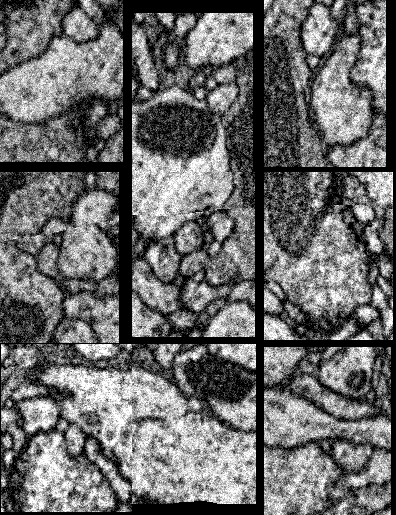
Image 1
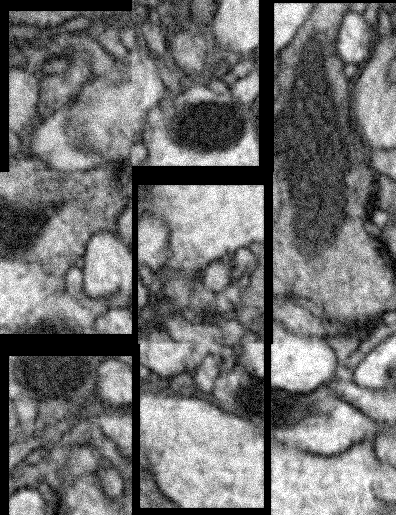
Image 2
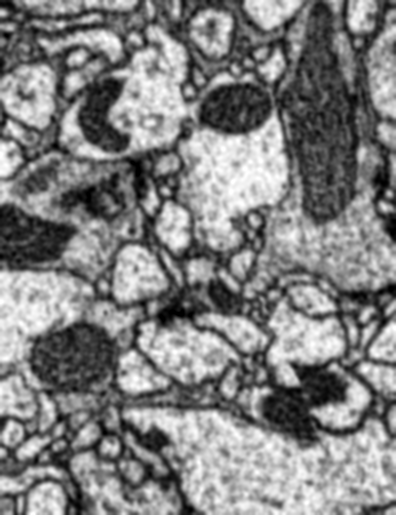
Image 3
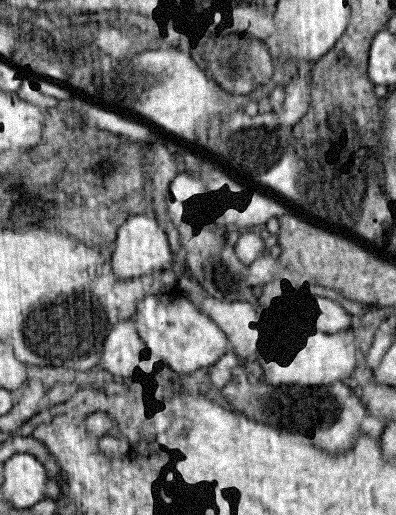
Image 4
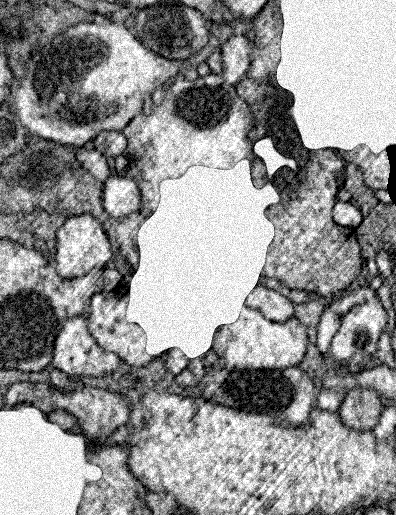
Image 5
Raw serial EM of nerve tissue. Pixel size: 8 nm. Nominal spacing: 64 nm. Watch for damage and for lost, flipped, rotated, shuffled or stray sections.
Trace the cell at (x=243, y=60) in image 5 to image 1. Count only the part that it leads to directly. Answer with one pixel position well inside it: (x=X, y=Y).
(x=218, y=101)

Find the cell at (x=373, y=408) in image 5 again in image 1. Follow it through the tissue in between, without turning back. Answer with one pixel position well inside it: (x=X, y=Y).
(x=351, y=457)

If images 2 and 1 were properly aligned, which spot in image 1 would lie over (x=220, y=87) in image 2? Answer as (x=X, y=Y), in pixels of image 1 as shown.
(x=198, y=92)

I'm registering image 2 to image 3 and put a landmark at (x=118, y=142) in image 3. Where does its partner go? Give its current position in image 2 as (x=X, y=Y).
(x=99, y=150)

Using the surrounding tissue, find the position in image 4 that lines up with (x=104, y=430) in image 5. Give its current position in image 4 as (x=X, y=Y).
(x=144, y=436)

